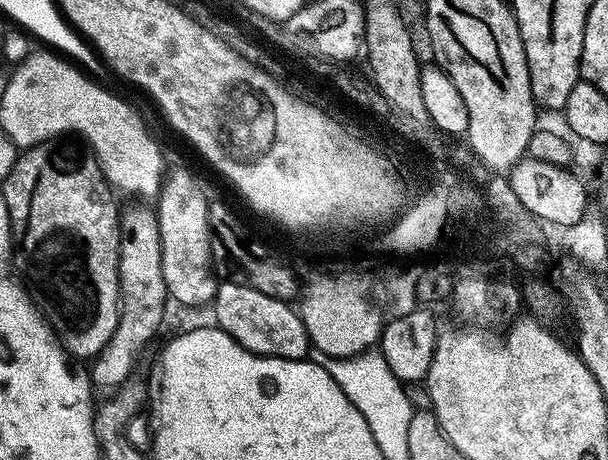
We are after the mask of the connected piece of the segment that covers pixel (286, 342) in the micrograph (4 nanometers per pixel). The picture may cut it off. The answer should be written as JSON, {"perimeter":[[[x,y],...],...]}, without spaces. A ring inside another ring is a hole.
{"perimeter":[[[243,281],[221,282],[216,288],[214,308],[215,326],[219,327],[238,345],[256,355],[269,355],[272,359],[302,359],[310,351],[308,331],[300,319],[299,310],[291,302],[275,299]]]}

